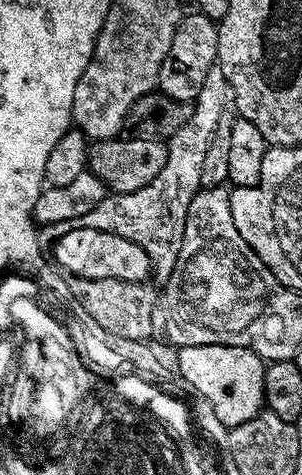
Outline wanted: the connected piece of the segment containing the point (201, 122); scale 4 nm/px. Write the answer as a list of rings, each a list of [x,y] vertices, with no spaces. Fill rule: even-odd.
[[[214,66],[207,74],[207,82],[203,82],[203,90],[199,90],[191,118],[187,118],[187,123],[180,130],[175,130],[175,134],[167,142],[167,166],[159,170],[159,178],[143,186],[143,190],[110,195],[102,202],[100,210],[94,210],[85,217],[84,227],[117,232],[123,238],[140,244],[154,257],[165,256],[168,252],[170,257],[177,257],[183,246],[187,210],[193,196],[202,189],[203,157],[207,155],[207,146],[211,146],[211,138],[215,134],[215,126],[219,126],[219,118],[226,115],[230,100],[227,78],[221,67]]]

